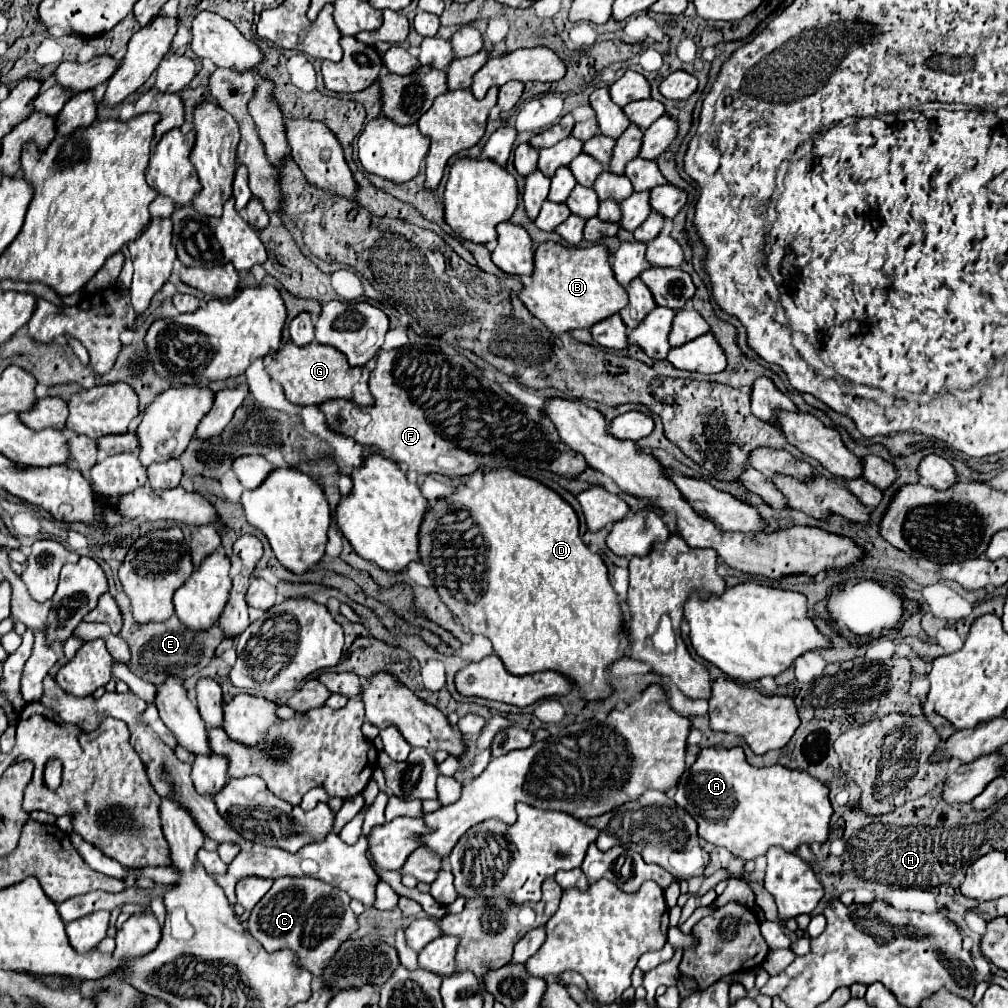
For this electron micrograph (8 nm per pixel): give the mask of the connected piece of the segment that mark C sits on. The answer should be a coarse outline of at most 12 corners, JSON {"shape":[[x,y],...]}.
{"shape":[[276,878],[248,932],[314,976],[358,928],[350,896]]}

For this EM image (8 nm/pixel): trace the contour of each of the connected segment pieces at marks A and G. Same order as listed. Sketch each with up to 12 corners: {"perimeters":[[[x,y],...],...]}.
{"perimeters":[[[702,748],[674,800],[742,860],[822,844],[828,788]],[[286,342],[264,368],[298,406],[374,402],[368,368],[332,346]]]}

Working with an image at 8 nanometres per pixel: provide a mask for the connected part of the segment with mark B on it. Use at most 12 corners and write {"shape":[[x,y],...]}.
{"shape":[[544,242],[526,308],[554,334],[592,328],[628,292],[602,244]]}

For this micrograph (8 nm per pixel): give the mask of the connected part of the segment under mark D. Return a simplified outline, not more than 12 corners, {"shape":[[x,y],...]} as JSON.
{"shape":[[514,470],[430,504],[420,560],[516,676],[610,694],[622,606]]}

